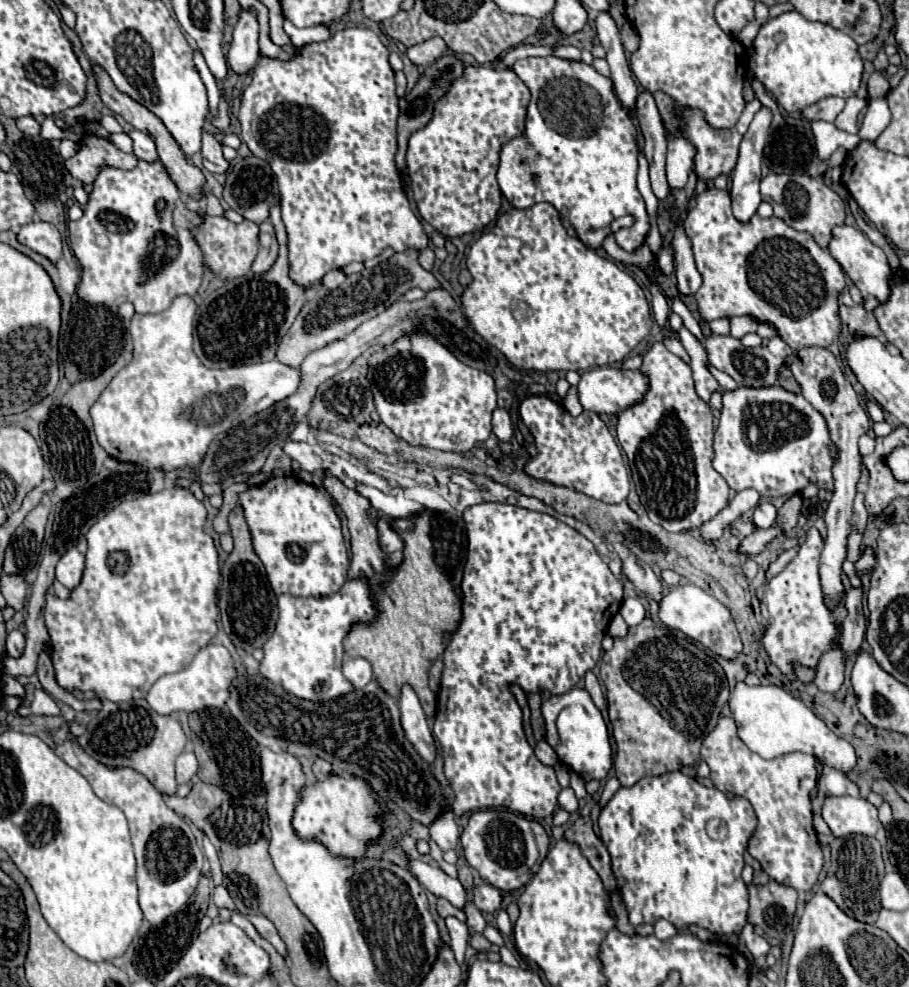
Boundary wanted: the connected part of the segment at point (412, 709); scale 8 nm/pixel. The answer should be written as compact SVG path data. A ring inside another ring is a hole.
M405 684L401 688L401 694L397 698L397 706L399 706L399 712L401 712L401 726L405 730L405 736L409 738L409 742L415 746L415 750L427 762L433 762L435 760L433 734L427 726L423 708L419 704L419 698L409 684Z

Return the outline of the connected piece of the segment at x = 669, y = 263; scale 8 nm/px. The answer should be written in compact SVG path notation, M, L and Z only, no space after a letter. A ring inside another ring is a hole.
M661 244L657 252L657 264L663 270L663 274L671 274L675 268L675 256L671 256L671 244Z

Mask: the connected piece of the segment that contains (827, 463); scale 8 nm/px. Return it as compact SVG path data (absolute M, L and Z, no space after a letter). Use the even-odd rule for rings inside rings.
M779 386L737 388L733 392L725 392L713 446L715 446L713 468L725 478L729 488L735 492L755 488L763 498L789 496L797 490L803 490L811 482L819 484L821 488L833 490L831 466L835 460L835 446L829 440L825 418L801 394L791 394Z

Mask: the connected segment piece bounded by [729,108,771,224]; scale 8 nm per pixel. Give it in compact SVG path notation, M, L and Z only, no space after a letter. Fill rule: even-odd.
M761 108L761 110L755 114L755 118L753 118L753 122L751 122L751 126L749 126L749 130L747 130L743 142L741 142L741 148L739 148L739 162L737 162L737 166L735 166L735 170L733 170L733 176L731 176L731 192L729 192L729 194L731 194L731 202L733 202L731 206L733 206L735 218L737 218L739 222L743 222L743 224L747 224L747 222L751 220L751 216L757 214L757 208L759 208L759 204L761 204L761 194L759 194L761 158L763 158L765 134L767 134L767 130L769 130L769 124L771 124L771 112L769 112L767 108Z

